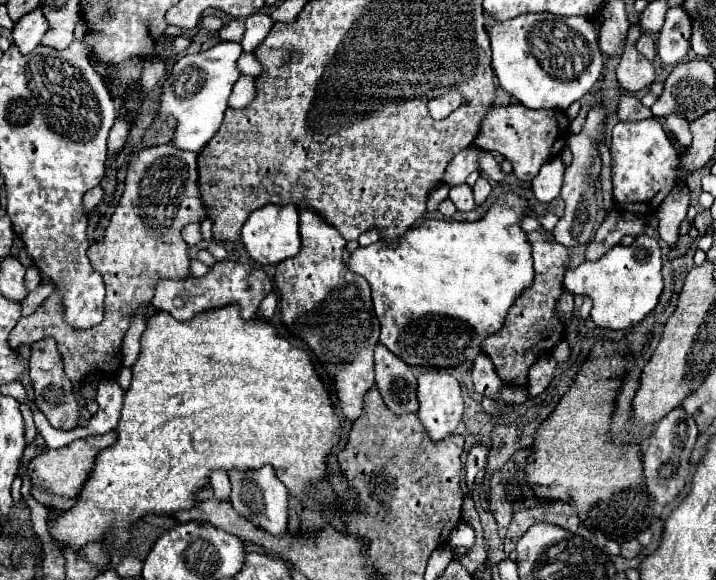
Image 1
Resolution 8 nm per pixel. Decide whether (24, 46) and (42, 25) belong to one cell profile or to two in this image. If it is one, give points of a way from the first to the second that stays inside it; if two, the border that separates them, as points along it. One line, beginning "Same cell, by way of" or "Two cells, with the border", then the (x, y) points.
Same cell, by way of (31, 36)

